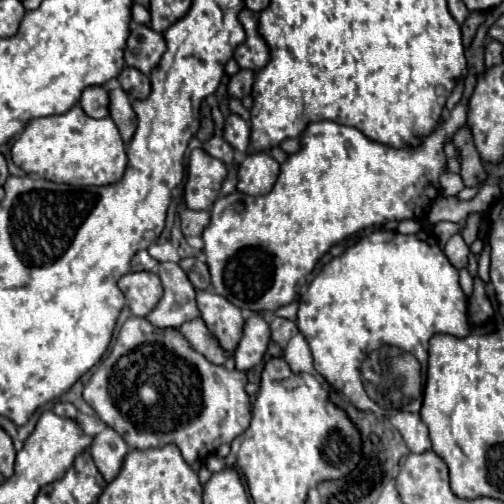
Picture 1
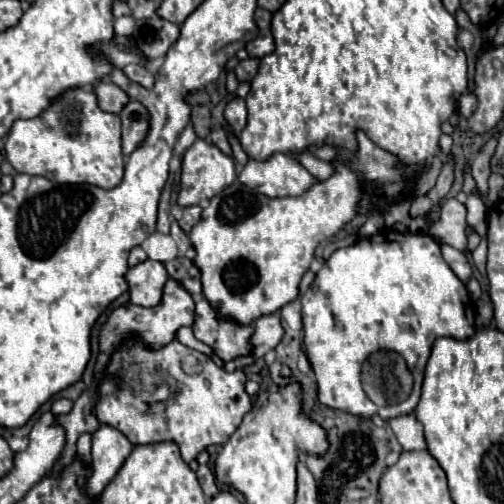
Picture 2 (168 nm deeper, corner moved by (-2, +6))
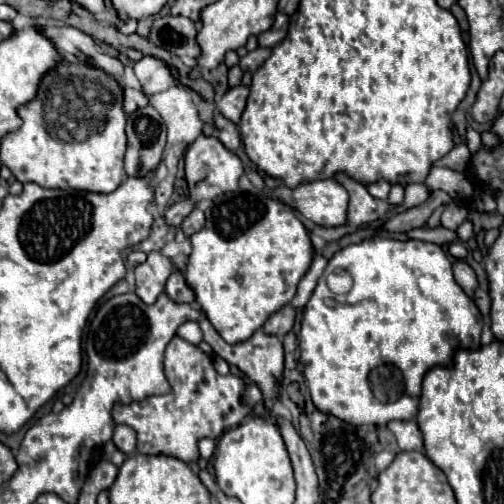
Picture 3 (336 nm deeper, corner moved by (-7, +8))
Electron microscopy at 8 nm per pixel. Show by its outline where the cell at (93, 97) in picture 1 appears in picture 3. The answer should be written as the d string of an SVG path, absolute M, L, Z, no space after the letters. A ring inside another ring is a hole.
M125 88L125 94L123 94L123 108L127 114L139 110L139 108L145 108L149 104L149 98L141 92L141 90L133 90L133 88Z

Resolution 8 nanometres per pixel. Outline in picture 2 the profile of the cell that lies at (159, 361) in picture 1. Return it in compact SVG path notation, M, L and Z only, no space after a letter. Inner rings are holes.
M128 336L104 368L104 376L96 392L96 416L102 424L124 432L134 446L172 440L180 446L182 460L190 462L208 446L226 444L230 434L234 434L234 430L240 426L242 418L252 410L252 400L246 394L244 384L246 376L242 370L226 372L224 368L216 366L212 358L184 346L180 340L172 340L160 350L150 350L140 342L138 336Z

